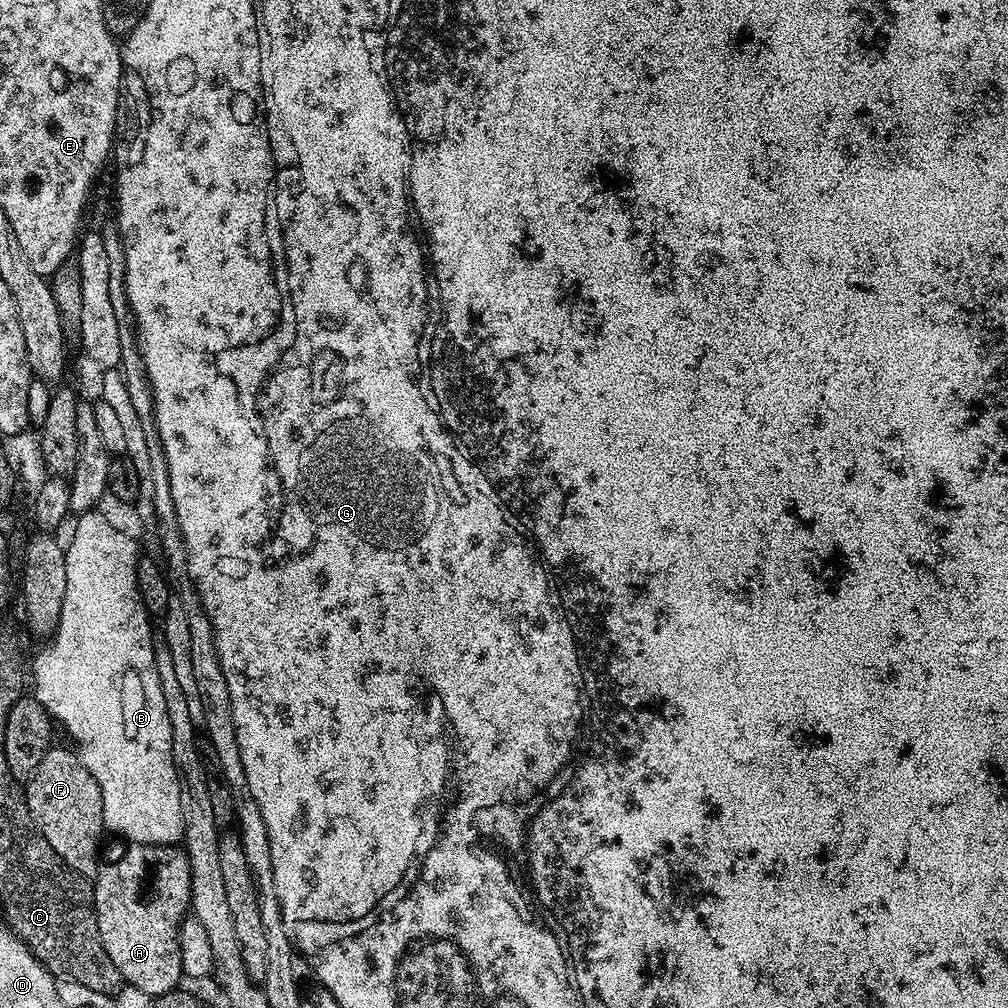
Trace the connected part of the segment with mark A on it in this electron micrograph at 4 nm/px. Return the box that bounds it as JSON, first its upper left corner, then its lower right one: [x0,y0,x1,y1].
[92,844,192,997]

